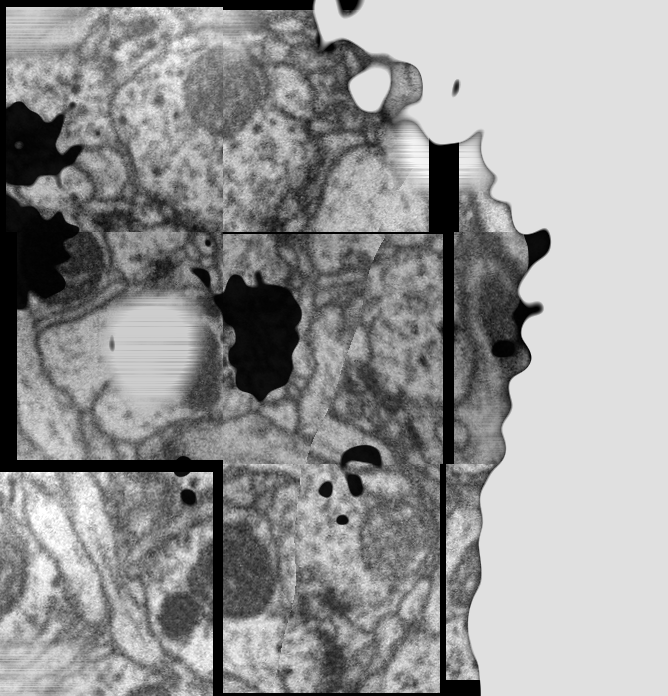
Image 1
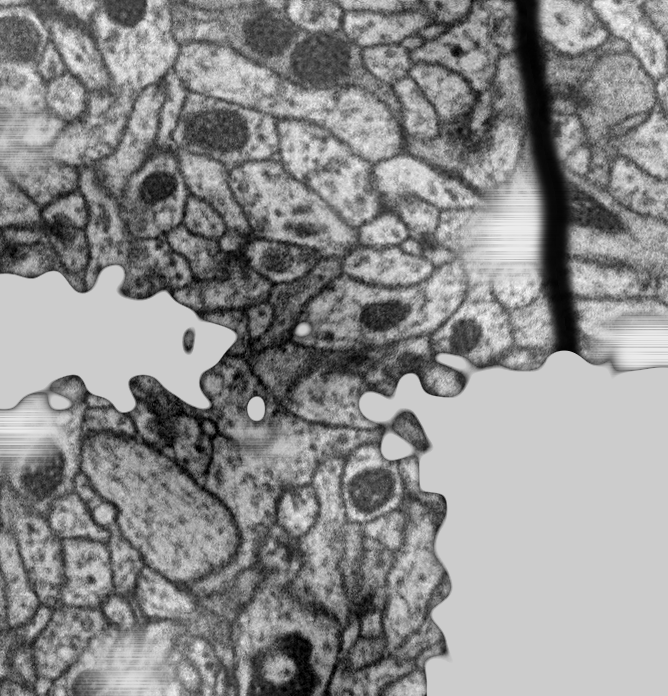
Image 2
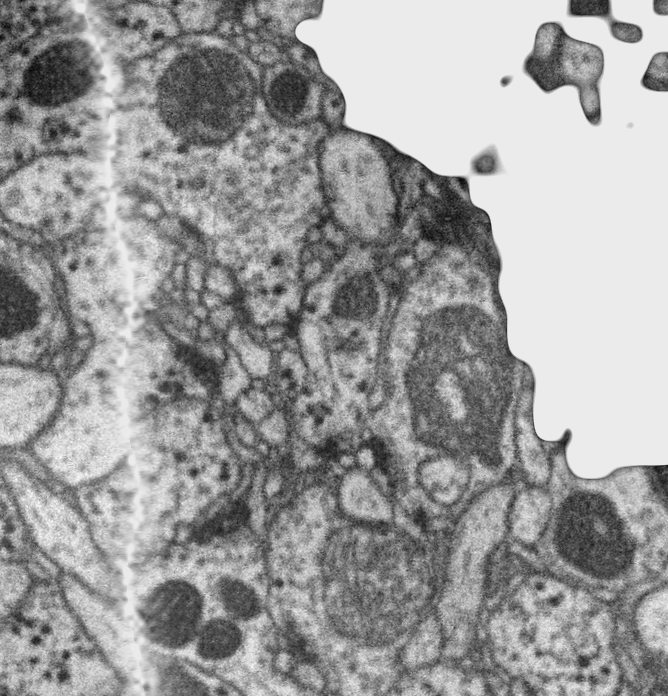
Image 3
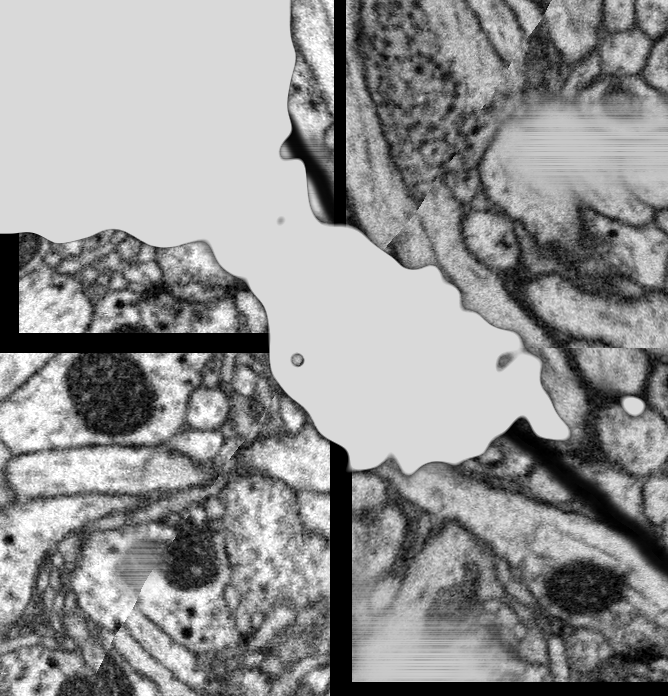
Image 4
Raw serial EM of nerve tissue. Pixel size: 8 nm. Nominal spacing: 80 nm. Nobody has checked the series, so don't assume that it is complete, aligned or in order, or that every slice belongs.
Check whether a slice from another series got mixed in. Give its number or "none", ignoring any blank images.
2

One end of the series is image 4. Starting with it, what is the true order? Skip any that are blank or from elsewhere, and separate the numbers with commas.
4, 1, 3

